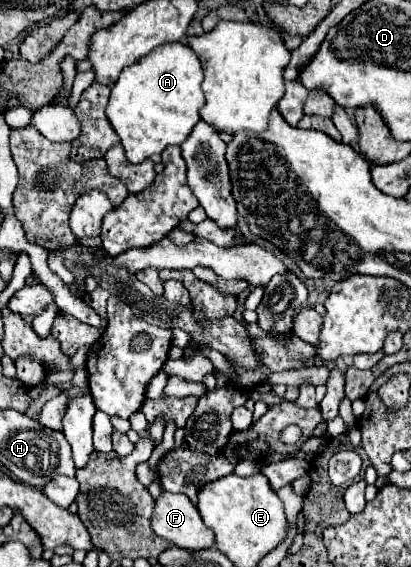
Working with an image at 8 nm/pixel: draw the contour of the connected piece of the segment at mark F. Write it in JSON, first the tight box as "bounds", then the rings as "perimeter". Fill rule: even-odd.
{"bounds":[152,493,216,551],"perimeter":[[[162,493],[158,497],[156,507],[154,507],[154,513],[152,513],[152,529],[154,529],[154,533],[158,537],[172,541],[180,549],[192,549],[192,551],[196,551],[196,549],[210,549],[210,547],[216,545],[212,529],[208,529],[204,525],[204,521],[200,521],[198,509],[184,495]]]}

